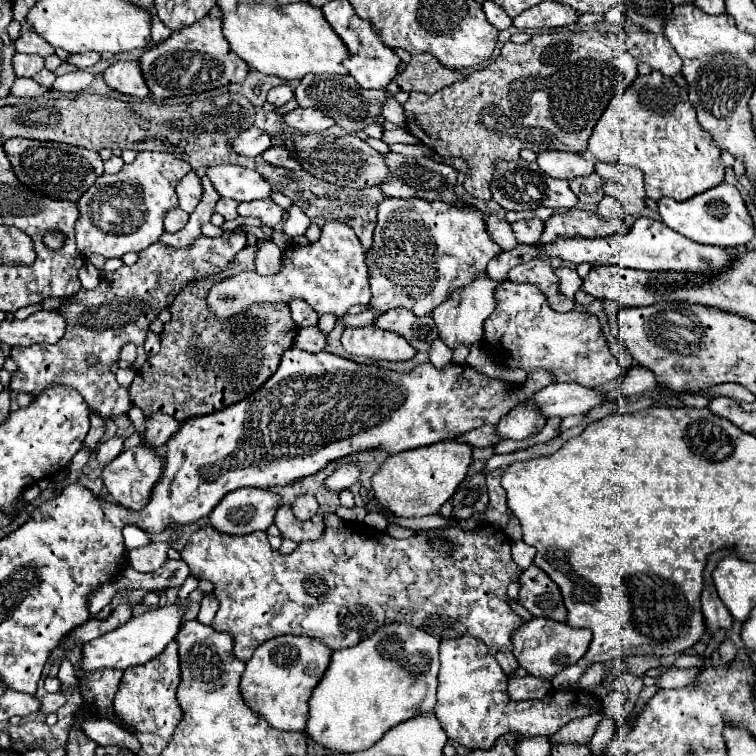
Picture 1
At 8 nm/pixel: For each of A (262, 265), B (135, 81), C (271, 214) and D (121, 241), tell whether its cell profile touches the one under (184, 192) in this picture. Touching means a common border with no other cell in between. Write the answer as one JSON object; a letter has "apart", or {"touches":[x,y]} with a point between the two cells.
{"A":"apart","B":"apart","C":"apart","D":{"touches":[178,184]}}

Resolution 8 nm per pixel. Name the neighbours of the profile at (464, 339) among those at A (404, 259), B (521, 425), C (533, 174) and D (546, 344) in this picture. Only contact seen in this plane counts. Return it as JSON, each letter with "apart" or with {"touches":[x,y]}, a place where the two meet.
{"A":{"touches":[457,290]},"B":"apart","C":"apart","D":{"touches":[491,312]}}

